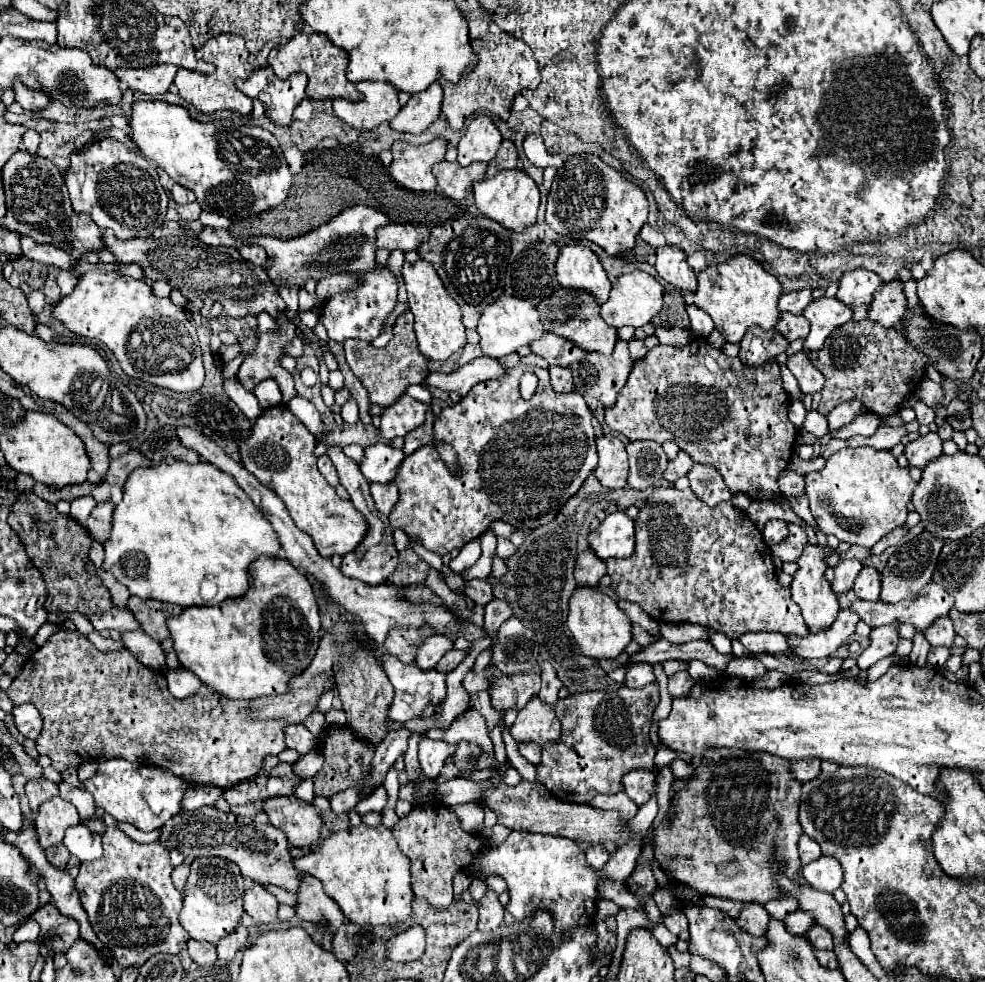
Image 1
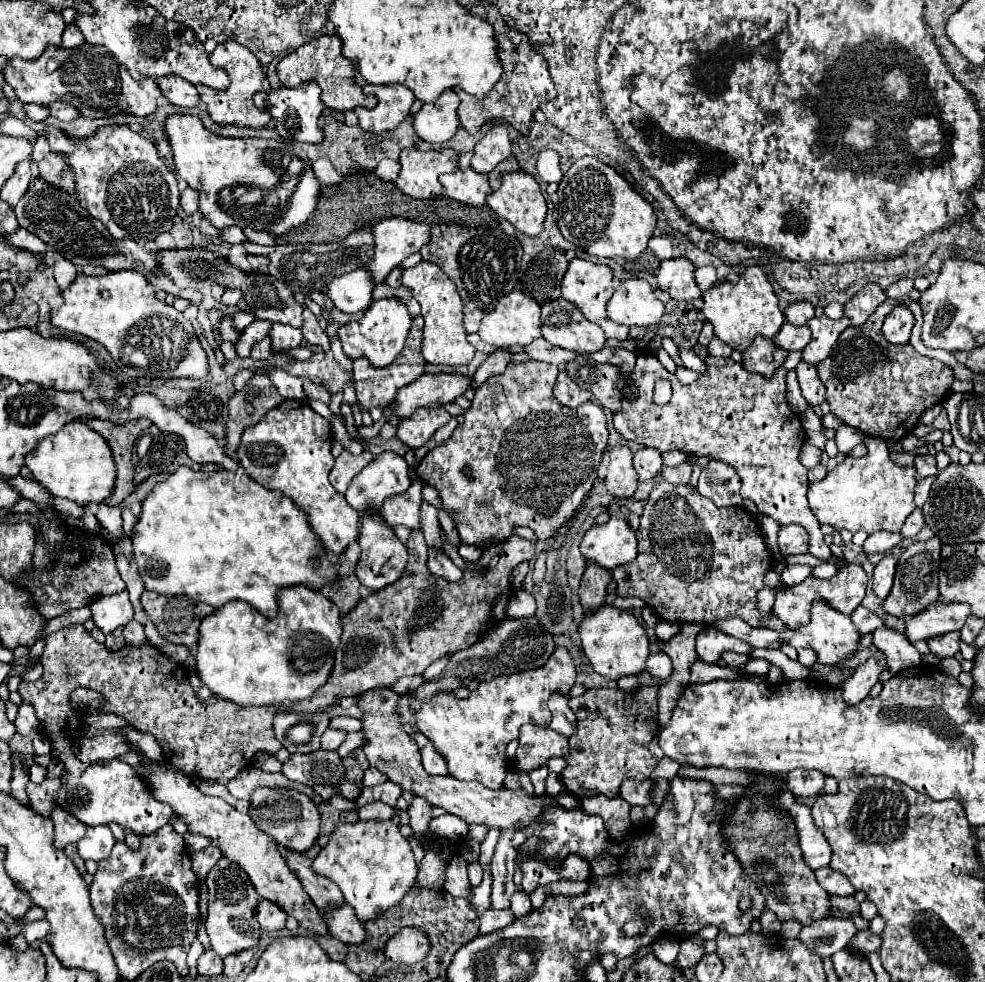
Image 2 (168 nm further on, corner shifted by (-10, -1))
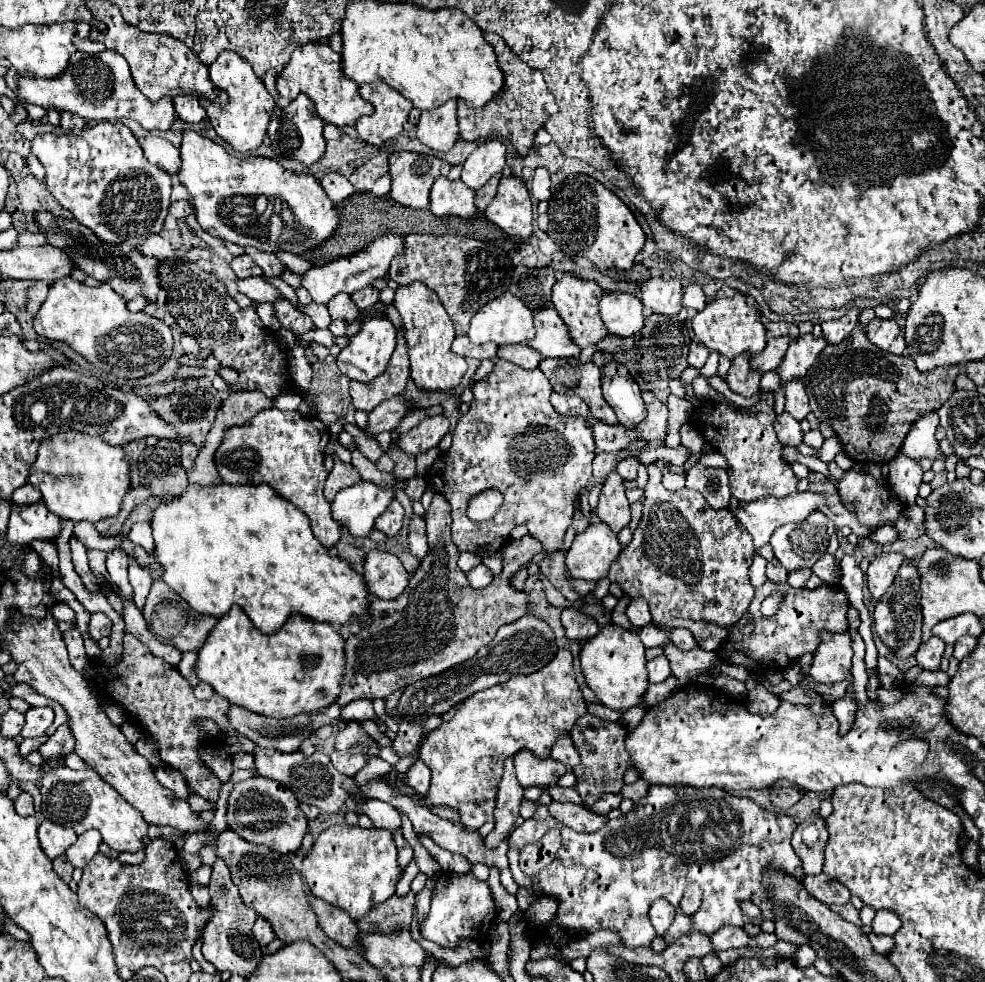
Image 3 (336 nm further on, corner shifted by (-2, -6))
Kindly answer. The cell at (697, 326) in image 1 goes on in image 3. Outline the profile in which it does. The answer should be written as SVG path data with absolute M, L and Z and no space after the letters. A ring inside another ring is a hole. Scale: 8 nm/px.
M691 342L691 346L689 346L689 366L703 368L703 364L707 362L707 356L709 356L709 350L703 344Z

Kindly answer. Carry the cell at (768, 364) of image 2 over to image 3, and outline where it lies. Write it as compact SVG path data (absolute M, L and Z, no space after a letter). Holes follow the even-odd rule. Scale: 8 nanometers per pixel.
M741 354L731 362L727 384L735 394L741 394L745 398L759 392L759 378L757 372L749 372L749 354Z

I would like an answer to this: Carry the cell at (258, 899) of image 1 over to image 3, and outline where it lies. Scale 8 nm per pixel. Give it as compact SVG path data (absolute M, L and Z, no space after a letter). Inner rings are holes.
M261 918L255 920L253 934L255 934L255 938L257 938L257 942L259 942L261 946L267 946L267 944L275 938L275 932L273 932L273 928L269 926L269 922L267 922L267 920L261 920Z

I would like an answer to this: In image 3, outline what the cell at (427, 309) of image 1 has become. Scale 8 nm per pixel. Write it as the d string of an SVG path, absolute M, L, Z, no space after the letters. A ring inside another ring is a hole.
M409 284L401 286L395 292L393 304L405 322L405 342L409 348L409 362L411 362L409 376L415 382L415 386L427 392L437 392L437 390L447 392L457 388L467 372L467 362L463 356L451 352L455 328L437 294L425 284Z

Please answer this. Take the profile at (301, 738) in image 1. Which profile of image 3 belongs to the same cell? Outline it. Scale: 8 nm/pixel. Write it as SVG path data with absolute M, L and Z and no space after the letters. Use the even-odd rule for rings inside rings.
M235 704L229 706L227 718L229 718L229 724L245 738L253 740L259 746L275 748L279 752L295 752L311 732L309 728L303 726L301 716L295 716L293 720L283 722L283 728L279 728L277 718L267 718Z

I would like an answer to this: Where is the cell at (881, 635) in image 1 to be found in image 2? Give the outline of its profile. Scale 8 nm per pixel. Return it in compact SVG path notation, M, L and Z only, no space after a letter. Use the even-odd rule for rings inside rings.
M877 651L871 659L867 659L867 663L857 667L857 671L851 679L847 679L841 685L845 691L845 701L847 703L859 703L861 699L865 699L885 669L887 669L885 653Z

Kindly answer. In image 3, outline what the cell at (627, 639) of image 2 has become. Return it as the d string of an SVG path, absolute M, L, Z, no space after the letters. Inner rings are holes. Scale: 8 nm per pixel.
M607 624L601 628L589 644L581 644L581 670L587 686L595 692L601 704L625 712L633 706L643 704L643 694L649 688L649 676L645 668L645 646L639 636L631 630L625 630L617 624Z

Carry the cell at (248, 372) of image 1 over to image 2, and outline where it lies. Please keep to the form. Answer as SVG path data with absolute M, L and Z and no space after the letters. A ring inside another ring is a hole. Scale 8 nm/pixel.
M253 375L241 391L229 401L229 423L227 423L227 445L225 453L231 455L241 441L247 427L257 425L263 415L281 403L281 395L267 375Z

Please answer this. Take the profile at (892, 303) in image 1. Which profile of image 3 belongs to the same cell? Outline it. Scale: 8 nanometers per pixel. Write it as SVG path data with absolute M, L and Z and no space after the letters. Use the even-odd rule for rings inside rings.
M873 320L867 326L867 338L881 350L887 350L891 354L903 354L905 340L903 332L897 326L895 320Z

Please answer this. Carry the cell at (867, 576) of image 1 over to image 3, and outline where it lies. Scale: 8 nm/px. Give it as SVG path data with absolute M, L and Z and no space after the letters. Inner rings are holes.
M885 552L879 558L875 558L867 568L867 586L875 600L879 600L885 590L893 584L899 566L903 564L905 556L897 552Z

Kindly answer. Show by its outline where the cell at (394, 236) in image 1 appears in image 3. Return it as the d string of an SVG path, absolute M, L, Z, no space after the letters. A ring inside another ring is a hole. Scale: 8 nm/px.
M381 236L381 240L375 240L365 248L365 252L357 252L357 256L349 256L345 260L335 260L323 266L313 266L303 274L301 286L311 294L313 302L317 304L327 304L335 294L347 292L353 294L365 286L369 286L375 278L383 278L389 272L389 264L397 252L403 248L403 236Z

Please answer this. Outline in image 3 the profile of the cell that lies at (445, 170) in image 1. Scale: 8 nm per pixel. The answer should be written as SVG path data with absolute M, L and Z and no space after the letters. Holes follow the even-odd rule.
M437 178L431 188L431 212L435 216L459 216L459 218L471 218L475 208L475 192L467 188L461 180L447 180Z

